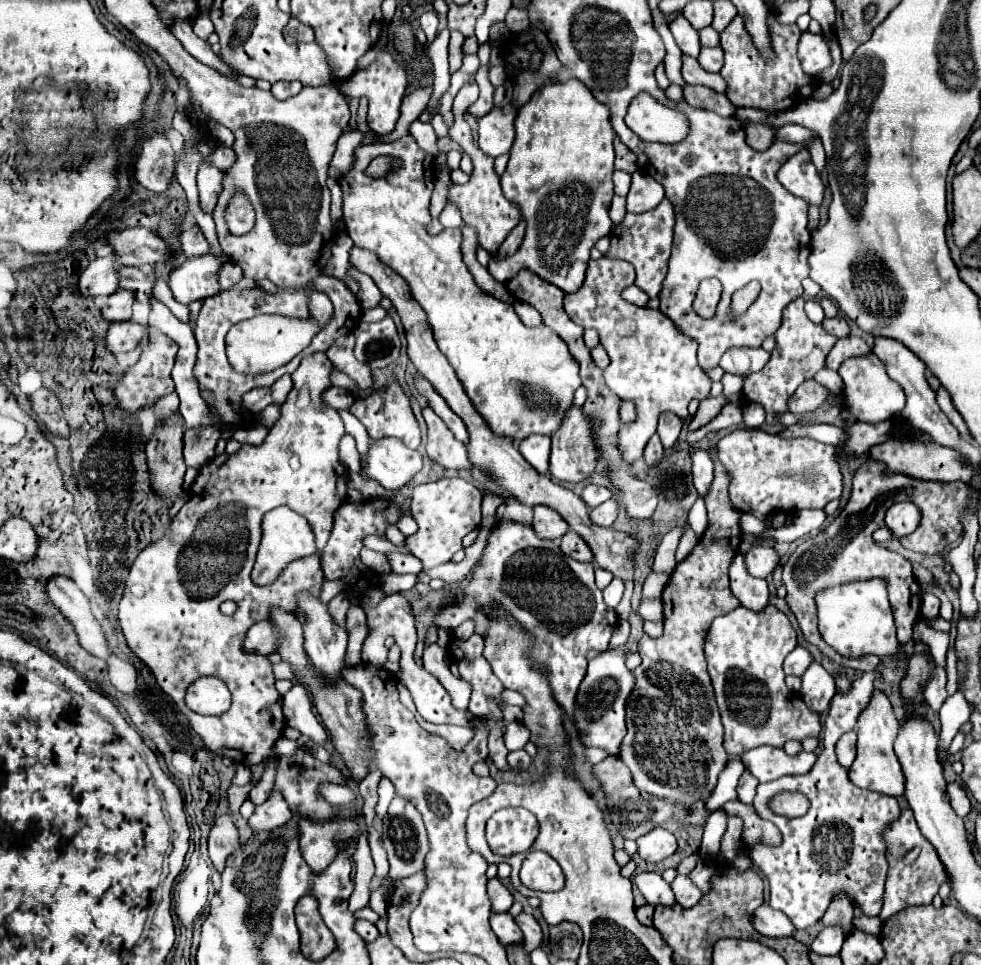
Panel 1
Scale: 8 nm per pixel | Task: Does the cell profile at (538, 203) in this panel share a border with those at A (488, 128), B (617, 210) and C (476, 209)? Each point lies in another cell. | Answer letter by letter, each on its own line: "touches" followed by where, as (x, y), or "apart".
A: touches (513, 131)
B: touches (608, 212)
C: touches (509, 198)

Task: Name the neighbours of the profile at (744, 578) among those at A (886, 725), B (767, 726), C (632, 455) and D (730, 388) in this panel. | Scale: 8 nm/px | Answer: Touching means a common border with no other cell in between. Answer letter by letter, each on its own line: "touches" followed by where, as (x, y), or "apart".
A: apart
B: touches (754, 610)
C: apart
D: apart

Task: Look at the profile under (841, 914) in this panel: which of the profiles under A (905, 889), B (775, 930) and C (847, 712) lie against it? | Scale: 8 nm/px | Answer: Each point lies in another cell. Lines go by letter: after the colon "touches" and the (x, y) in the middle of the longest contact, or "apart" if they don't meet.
A: apart
B: apart
C: touches (832, 899)

